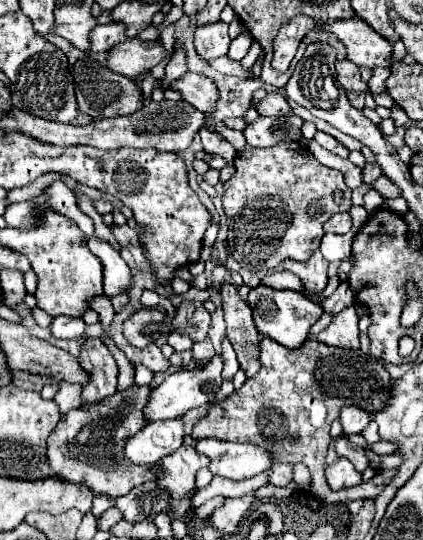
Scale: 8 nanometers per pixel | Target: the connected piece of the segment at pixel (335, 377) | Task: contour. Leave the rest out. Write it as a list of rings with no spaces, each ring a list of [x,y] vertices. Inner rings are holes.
[[[264,336],[260,340],[260,364],[262,366],[254,378],[246,380],[244,386],[230,394],[220,406],[208,410],[208,416],[194,426],[192,438],[258,444],[274,452],[274,464],[306,464],[312,476],[312,494],[320,502],[334,504],[342,500],[358,500],[360,492],[356,486],[330,492],[326,482],[326,452],[332,442],[330,424],[338,418],[340,408],[348,404],[376,414],[390,396],[390,374],[370,354],[324,346],[314,338],[308,338],[298,350],[290,350]]]

